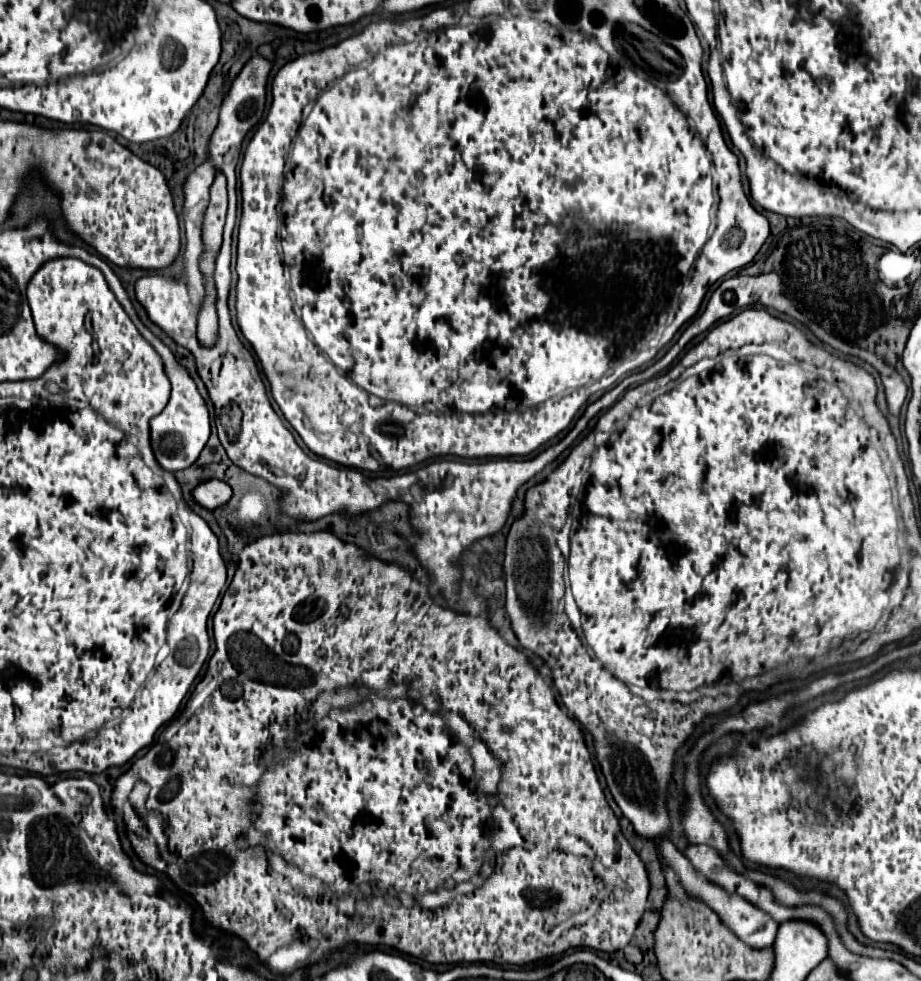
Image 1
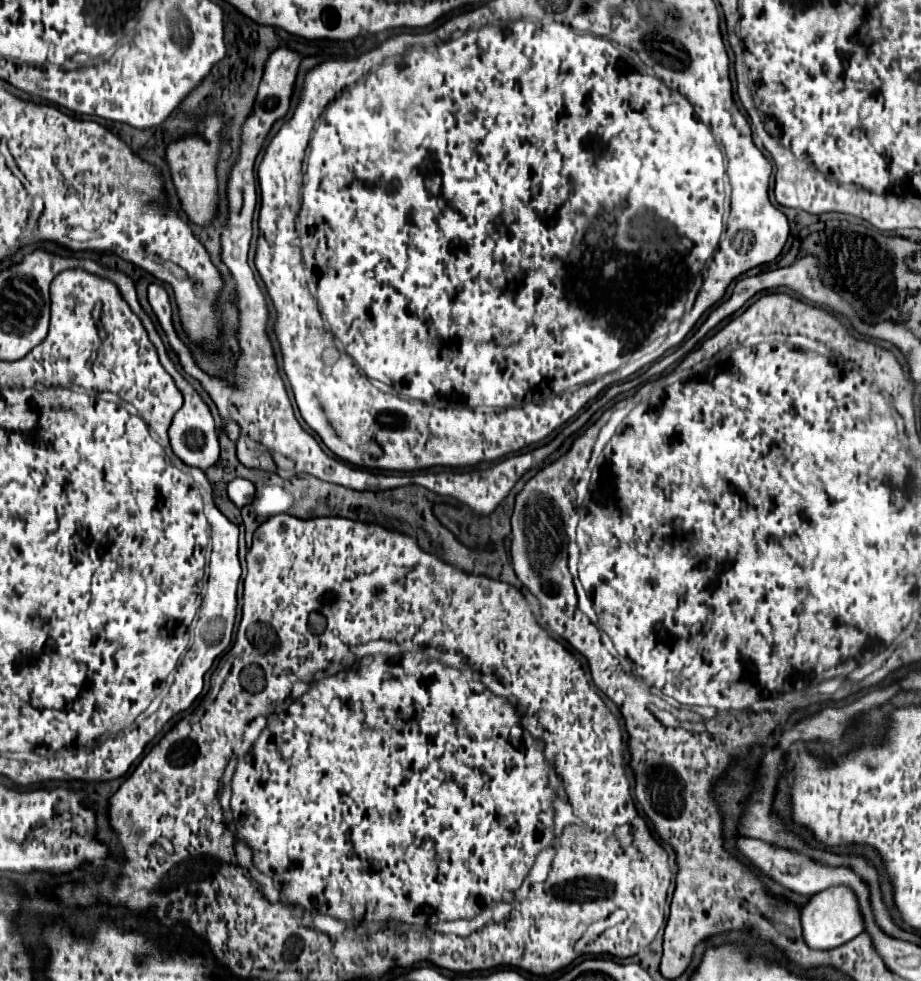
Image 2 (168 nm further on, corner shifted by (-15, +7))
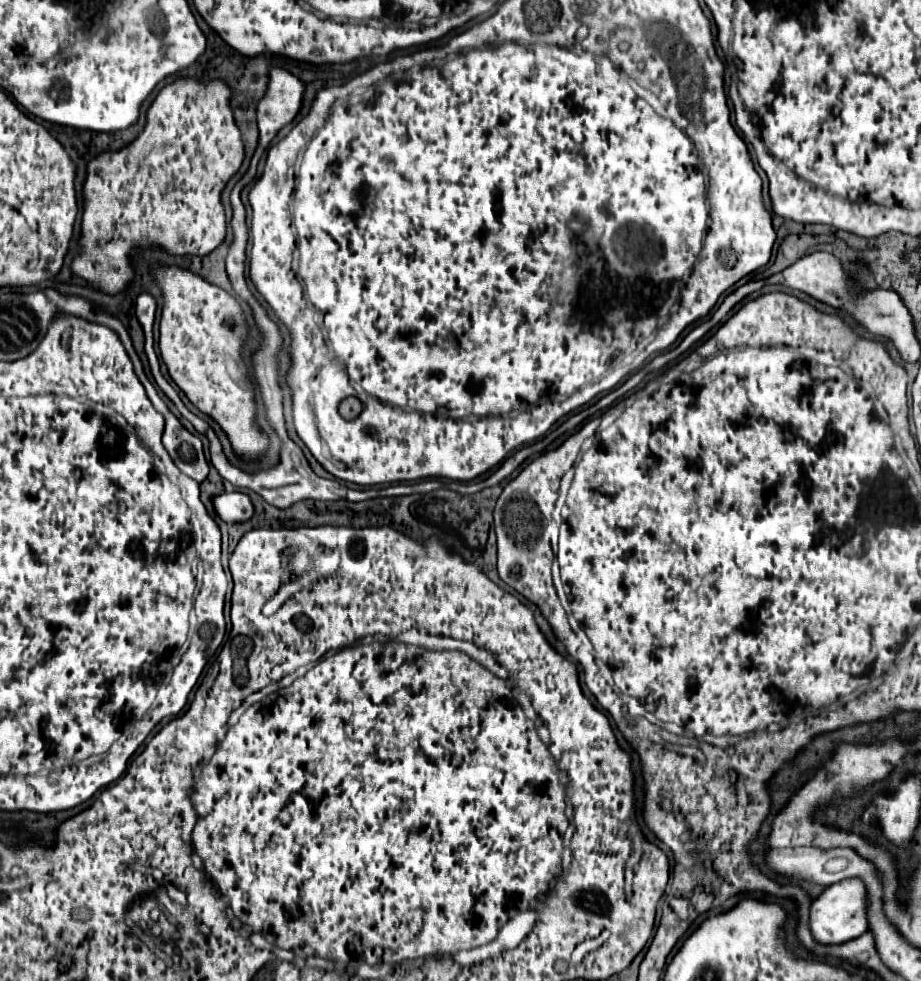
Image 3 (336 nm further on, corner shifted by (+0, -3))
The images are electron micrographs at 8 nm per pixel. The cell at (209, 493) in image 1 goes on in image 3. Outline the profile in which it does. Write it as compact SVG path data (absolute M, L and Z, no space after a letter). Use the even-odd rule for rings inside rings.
M225 492L215 498L215 512L227 524L247 522L253 516L253 502L243 492Z

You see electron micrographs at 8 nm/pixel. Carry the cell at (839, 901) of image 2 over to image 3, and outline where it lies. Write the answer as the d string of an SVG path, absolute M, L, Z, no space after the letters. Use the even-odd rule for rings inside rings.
M849 878L825 888L811 904L811 932L813 938L823 944L841 944L867 932L867 888L863 880Z

